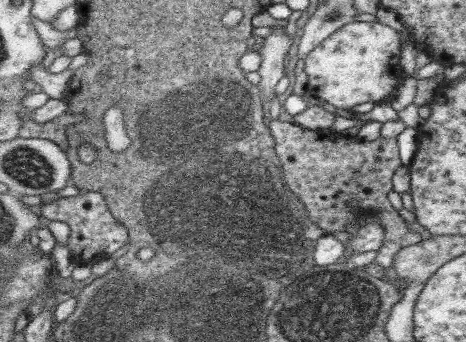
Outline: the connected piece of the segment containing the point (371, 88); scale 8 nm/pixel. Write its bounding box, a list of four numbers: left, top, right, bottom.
[304,22,406,109]

